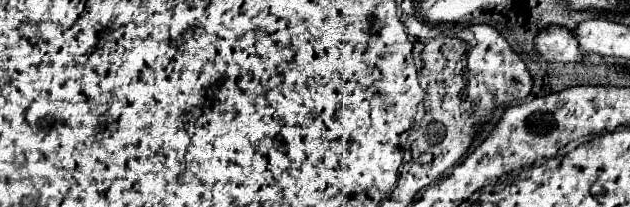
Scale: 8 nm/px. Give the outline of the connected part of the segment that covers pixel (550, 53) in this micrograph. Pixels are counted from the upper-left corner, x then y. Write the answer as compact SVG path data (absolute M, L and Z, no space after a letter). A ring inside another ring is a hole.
M551 26L537 34L537 50L545 56L547 62L579 62L585 54L579 48L579 42L563 26Z

